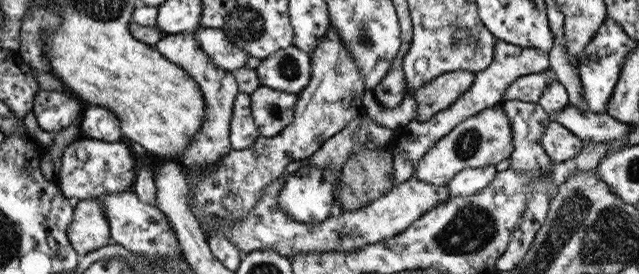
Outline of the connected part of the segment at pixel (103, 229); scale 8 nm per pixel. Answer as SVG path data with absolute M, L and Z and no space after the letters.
M87 199L80 202L76 201L75 218L67 230L71 245L76 249L77 255L81 258L90 252L103 248L111 242L109 221L104 217L102 204L97 199Z

